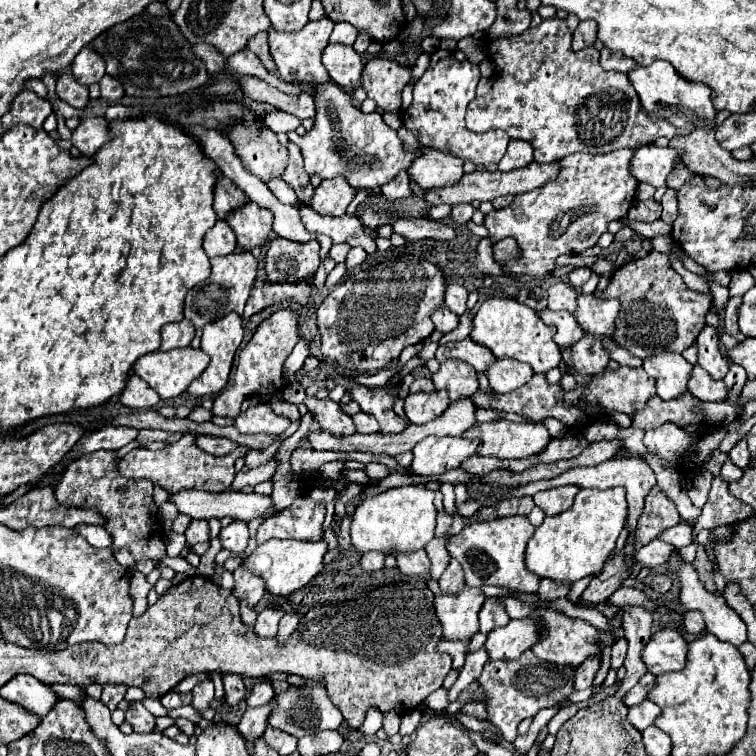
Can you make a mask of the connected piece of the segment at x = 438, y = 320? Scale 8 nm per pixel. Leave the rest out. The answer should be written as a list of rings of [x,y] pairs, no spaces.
[[[444,306],[432,314],[432,322],[434,322],[436,330],[440,330],[442,334],[448,334],[450,330],[454,330],[458,326],[458,316]]]

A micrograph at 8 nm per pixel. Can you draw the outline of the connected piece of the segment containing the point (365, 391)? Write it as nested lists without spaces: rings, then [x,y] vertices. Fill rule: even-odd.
[[[356,384],[348,392],[350,392],[352,400],[356,400],[360,404],[362,412],[372,414],[378,420],[380,432],[398,434],[406,428],[406,422],[400,416],[396,416],[396,412],[392,410],[396,396],[386,386],[366,388],[366,386]]]

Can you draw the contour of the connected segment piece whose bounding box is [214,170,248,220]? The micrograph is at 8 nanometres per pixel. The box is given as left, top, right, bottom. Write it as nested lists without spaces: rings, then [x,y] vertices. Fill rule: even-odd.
[[[216,170],[216,188],[214,188],[214,210],[218,214],[220,220],[226,218],[226,214],[238,206],[242,206],[248,198],[244,196],[244,192],[240,192],[240,188],[236,188],[236,184],[232,184],[232,180],[228,180],[222,172]]]

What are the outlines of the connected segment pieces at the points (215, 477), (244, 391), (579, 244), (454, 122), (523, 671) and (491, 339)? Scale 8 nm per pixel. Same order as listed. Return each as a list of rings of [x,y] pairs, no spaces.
[[[184,434],[178,442],[164,446],[158,452],[152,450],[132,450],[120,460],[120,474],[128,478],[150,478],[152,482],[158,482],[166,488],[166,492],[180,492],[180,490],[206,490],[206,492],[224,492],[230,488],[234,476],[236,476],[236,460],[246,456],[246,448],[236,448],[236,452],[228,452],[226,456],[210,456],[202,452],[194,444],[192,434]]]
[[[278,310],[268,320],[264,320],[258,330],[254,332],[252,340],[246,344],[246,348],[238,356],[238,368],[234,376],[234,384],[228,392],[220,392],[214,398],[214,416],[230,416],[236,418],[240,414],[240,404],[248,396],[260,396],[260,394],[278,394],[284,386],[284,374],[282,364],[292,352],[292,348],[298,342],[298,316],[290,310]]]
[[[624,148],[624,150],[616,150],[610,154],[602,154],[602,156],[594,156],[594,154],[572,154],[560,160],[560,176],[556,176],[556,180],[550,180],[548,184],[536,188],[534,192],[524,192],[520,196],[514,196],[512,204],[508,204],[506,208],[500,210],[492,210],[484,216],[484,226],[488,228],[488,240],[494,246],[498,240],[504,238],[514,238],[518,242],[520,254],[518,258],[512,258],[508,262],[502,264],[502,272],[508,276],[518,278],[520,282],[532,282],[532,280],[546,280],[558,266],[556,266],[556,258],[562,254],[580,254],[588,248],[592,248],[598,238],[608,230],[608,224],[612,220],[620,220],[622,224],[633,229],[638,236],[642,238],[654,238],[660,234],[670,234],[672,226],[666,224],[662,219],[658,219],[653,223],[633,222],[628,220],[628,208],[632,206],[632,200],[636,196],[636,188],[638,182],[630,176],[630,158],[632,158],[634,150]]]
[[[436,50],[430,54],[430,66],[424,76],[414,84],[414,102],[402,112],[402,122],[412,132],[420,144],[460,156],[464,160],[474,162],[476,166],[486,166],[490,162],[498,162],[508,146],[508,134],[502,130],[488,130],[482,134],[470,132],[464,122],[466,106],[476,96],[476,84],[480,80],[480,70],[476,64],[464,60],[456,60],[448,50]]]
[[[530,650],[524,652],[520,660],[488,660],[484,664],[484,670],[478,682],[488,696],[486,710],[488,710],[490,722],[502,732],[504,740],[512,742],[518,736],[518,724],[524,718],[530,718],[538,710],[554,706],[554,704],[568,706],[566,696],[574,692],[572,690],[574,674],[576,674],[576,668],[548,664],[546,660],[540,660]]]
[[[488,298],[474,314],[470,338],[490,348],[496,358],[516,358],[530,364],[534,372],[548,372],[562,362],[562,348],[554,342],[554,334],[556,328],[546,326],[532,308],[516,302],[514,298]]]

